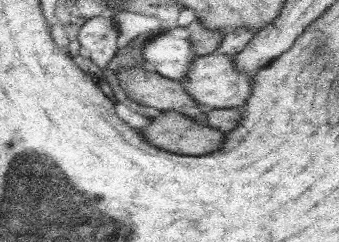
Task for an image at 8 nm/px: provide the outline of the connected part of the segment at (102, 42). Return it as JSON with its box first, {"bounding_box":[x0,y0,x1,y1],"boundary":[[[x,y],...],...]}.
{"bounding_box":[77,16,117,67],"boundary":[[[112,16],[89,18],[77,32],[77,41],[93,65],[104,67],[116,53],[117,30]]]}

